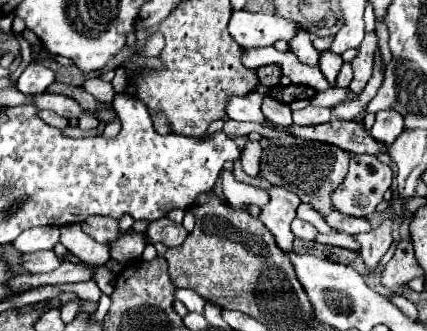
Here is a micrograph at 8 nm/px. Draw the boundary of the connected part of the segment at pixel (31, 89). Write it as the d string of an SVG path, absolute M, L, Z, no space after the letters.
M32 59L16 83L18 83L18 91L22 91L26 95L38 95L38 93L44 93L46 87L52 85L54 81L56 81L56 73L48 67L44 67L42 61Z

